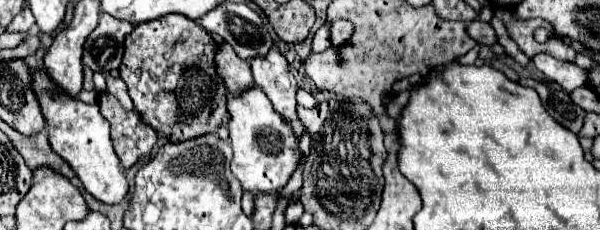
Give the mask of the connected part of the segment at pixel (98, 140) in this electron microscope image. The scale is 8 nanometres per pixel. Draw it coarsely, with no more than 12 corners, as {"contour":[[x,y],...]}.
{"contour":[[48,77],[34,91],[52,149],[106,205],[128,195],[110,123]]}

